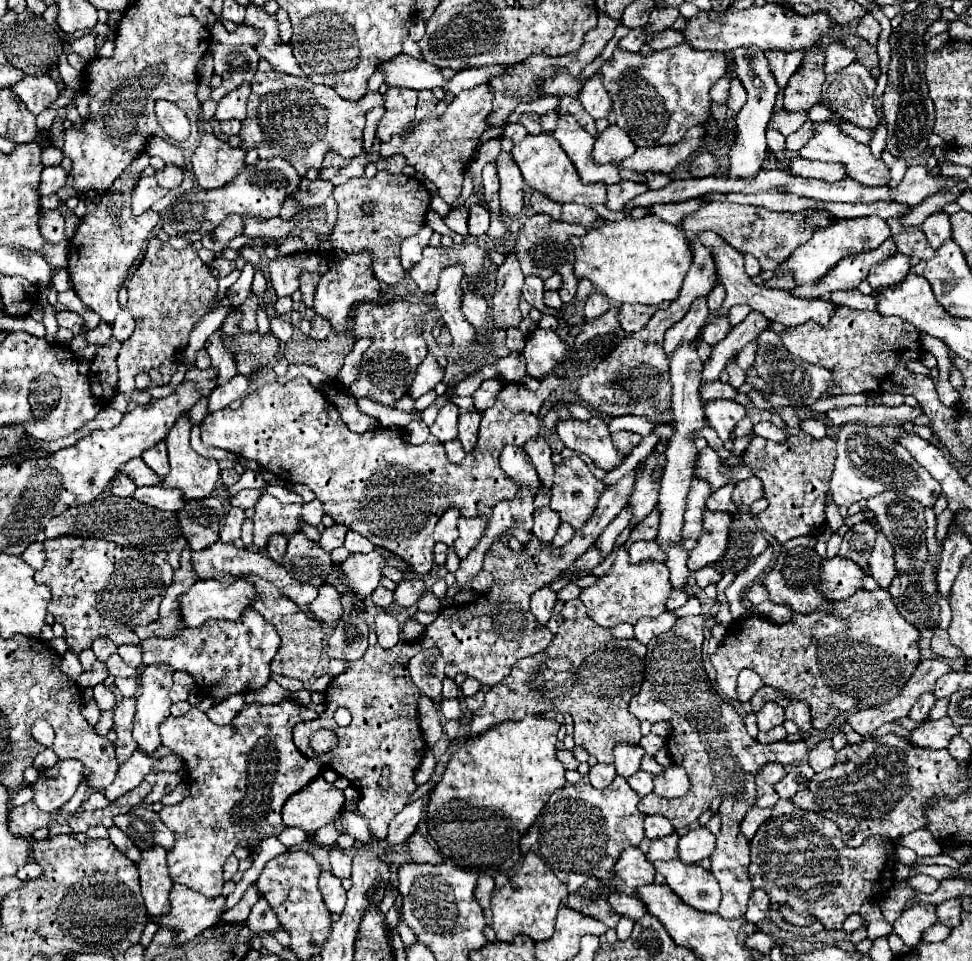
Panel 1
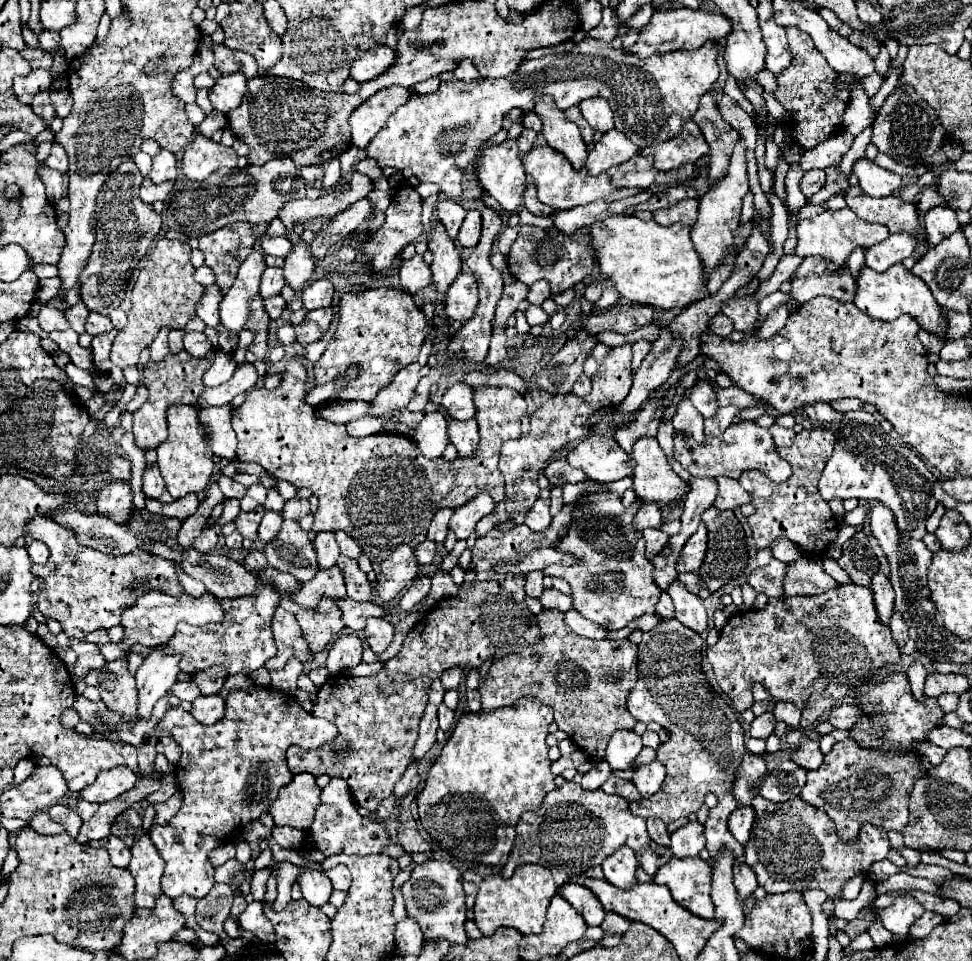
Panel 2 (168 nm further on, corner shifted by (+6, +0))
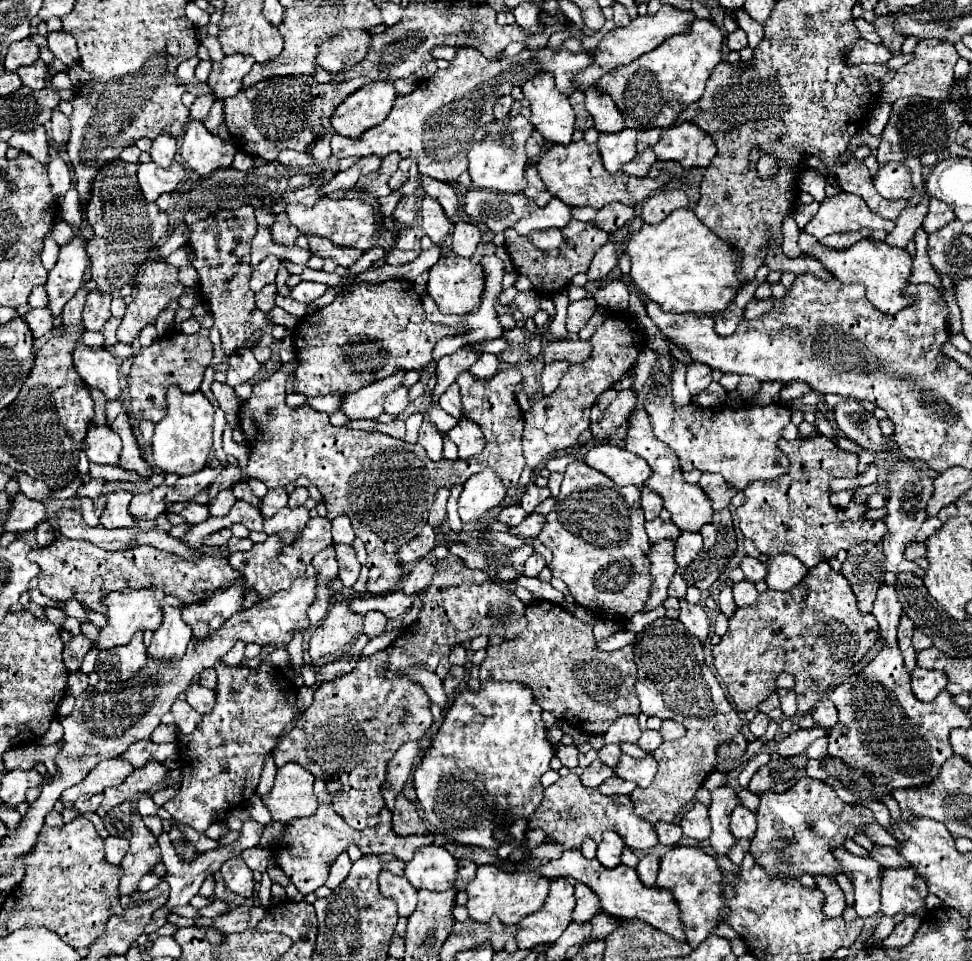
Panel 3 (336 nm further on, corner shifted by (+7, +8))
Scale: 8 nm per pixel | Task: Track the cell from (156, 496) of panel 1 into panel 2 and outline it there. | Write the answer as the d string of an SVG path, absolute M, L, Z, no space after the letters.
M187 494L171 504L161 504L157 500L147 500L147 510L149 514L159 514L159 516L171 516L171 518L179 518L179 520L185 520L189 518L195 510L199 508L199 500L195 494Z

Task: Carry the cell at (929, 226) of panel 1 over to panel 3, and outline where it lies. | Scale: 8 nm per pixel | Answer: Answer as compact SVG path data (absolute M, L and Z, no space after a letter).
M930 200L930 204L928 204L928 214L926 214L926 218L924 218L922 228L930 234L930 232L936 232L936 230L940 230L942 226L954 222L954 220L956 220L956 216L954 216L952 208L948 208L948 204L938 202L938 200Z

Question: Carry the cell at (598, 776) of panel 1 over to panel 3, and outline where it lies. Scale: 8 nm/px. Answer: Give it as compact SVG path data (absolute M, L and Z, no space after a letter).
M594 760L588 768L584 768L580 780L582 780L584 786L592 786L592 788L594 788L594 786L600 786L602 780L606 780L606 778L612 776L612 774L614 774L614 772L612 772L610 766L606 766L606 764L600 762L600 760Z

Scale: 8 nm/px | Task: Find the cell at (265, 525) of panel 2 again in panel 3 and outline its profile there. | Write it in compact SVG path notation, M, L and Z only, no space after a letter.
M276 488L276 490L268 490L268 494L262 500L260 512L264 516L264 520L268 520L270 516L274 516L278 510L282 510L288 502L288 494L286 488Z

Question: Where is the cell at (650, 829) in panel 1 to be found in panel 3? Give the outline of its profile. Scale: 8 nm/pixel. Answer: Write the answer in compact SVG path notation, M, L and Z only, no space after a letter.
M658 822L654 824L656 832L658 832L658 840L660 844L664 846L676 846L682 838L682 832L680 832L680 826L678 824L668 824L668 822Z

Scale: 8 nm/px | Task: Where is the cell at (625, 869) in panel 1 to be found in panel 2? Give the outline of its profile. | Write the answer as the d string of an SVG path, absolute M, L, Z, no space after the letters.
M621 846L617 848L611 856L605 858L603 866L603 874L605 880L611 882L613 886L619 888L631 888L637 880L635 880L635 870L639 866L635 852L629 846Z

